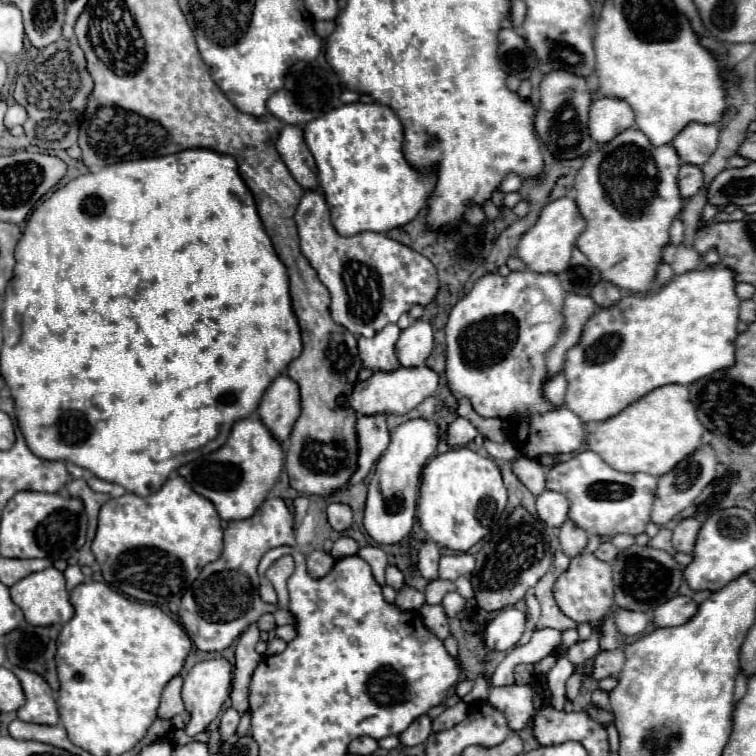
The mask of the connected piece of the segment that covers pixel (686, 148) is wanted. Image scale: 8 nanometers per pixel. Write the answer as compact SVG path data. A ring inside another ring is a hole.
M688 124L674 140L672 146L680 160L686 164L702 166L718 146L718 128L714 124Z

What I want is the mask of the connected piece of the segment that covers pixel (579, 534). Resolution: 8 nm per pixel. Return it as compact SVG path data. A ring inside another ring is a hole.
M568 520L568 522L562 524L558 540L560 540L562 552L568 558L574 558L574 556L578 556L578 554L584 552L586 544L588 544L588 534L582 528L578 528L572 520Z

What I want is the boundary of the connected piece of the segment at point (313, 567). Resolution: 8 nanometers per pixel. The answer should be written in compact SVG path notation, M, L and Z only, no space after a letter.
M322 550L308 556L308 574L312 578L324 578L332 570L332 566L334 566L334 558Z

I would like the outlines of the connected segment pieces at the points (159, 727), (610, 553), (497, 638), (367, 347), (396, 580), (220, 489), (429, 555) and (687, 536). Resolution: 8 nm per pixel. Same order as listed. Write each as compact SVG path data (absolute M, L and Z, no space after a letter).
M157 718L150 727L148 734L141 745L147 745L155 741L160 735L165 736L172 730L172 724L170 720Z
M602 542L598 546L598 550L594 552L594 556L598 556L600 560L606 560L606 562L612 562L614 556L618 556L618 548L612 542Z
M504 608L484 630L484 646L490 652L508 652L522 638L526 628L526 612Z
M386 324L372 338L364 338L364 336L358 338L358 352L360 352L366 368L378 372L382 368L390 370L390 368L400 366L396 352L394 352L398 332L400 332L400 328L396 324Z
M388 566L388 570L386 570L386 584L390 588L394 588L396 592L400 592L400 588L404 586L404 576L402 576L402 572L396 566Z
M248 416L238 420L226 444L204 460L196 460L188 468L192 488L206 496L218 510L222 520L244 520L250 518L262 500L266 500L272 486L280 480L284 470L284 450L282 444L272 436L272 432L264 426L258 416Z
M422 542L420 554L418 554L418 570L426 580L438 578L438 560L440 560L440 548L436 542Z
M686 518L676 526L674 536L672 536L676 552L684 552L684 554L694 552L694 544L696 544L696 536L698 536L700 526L702 524L696 518Z

